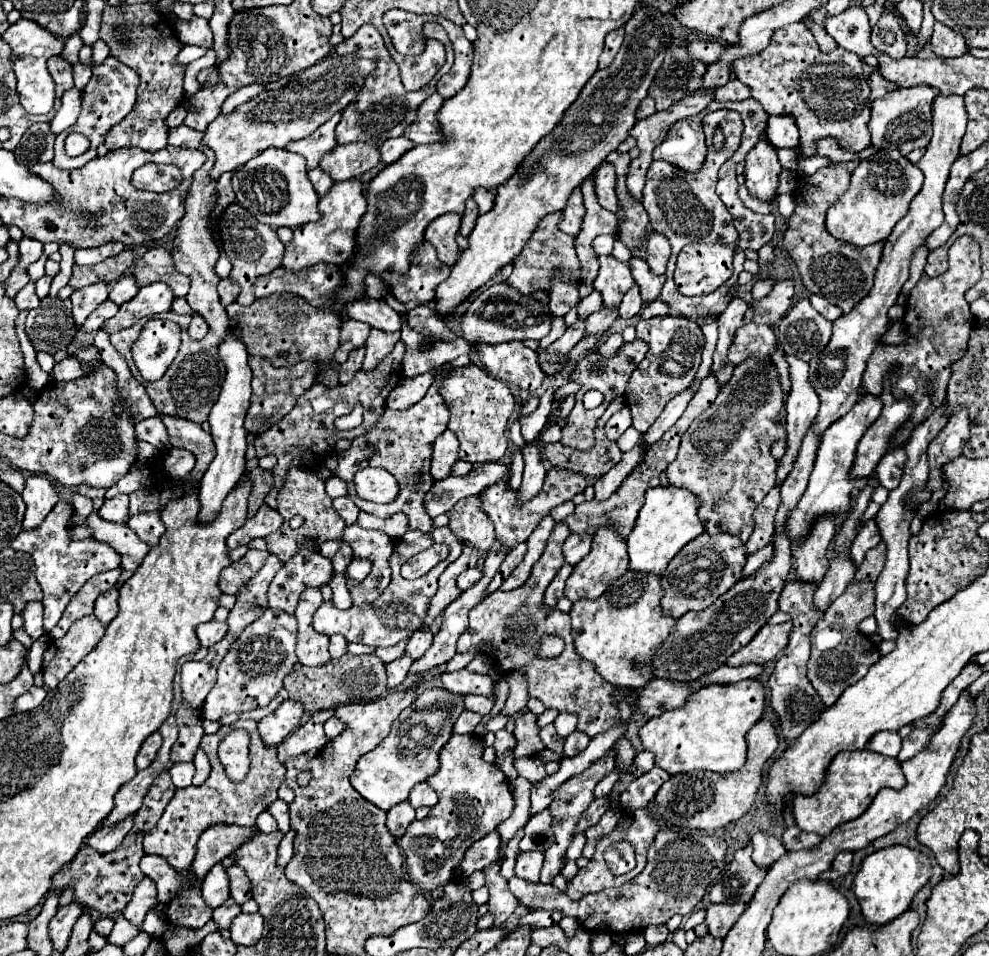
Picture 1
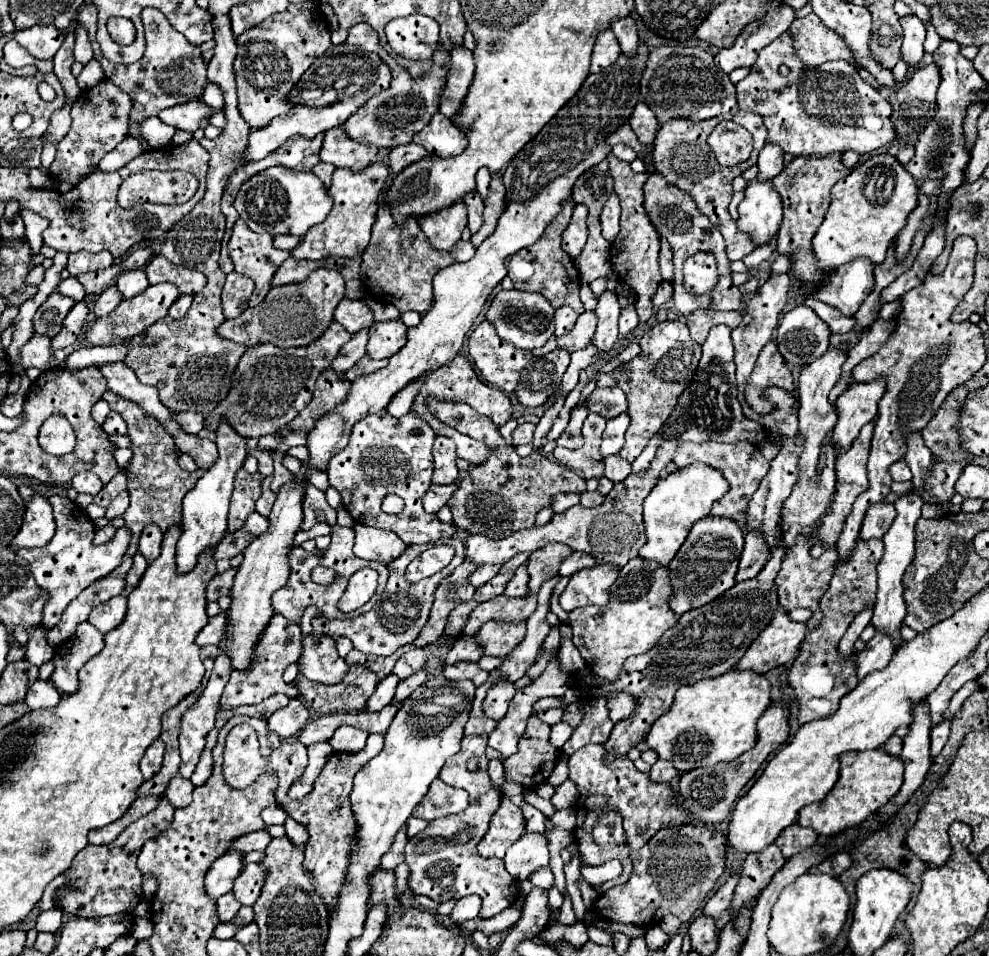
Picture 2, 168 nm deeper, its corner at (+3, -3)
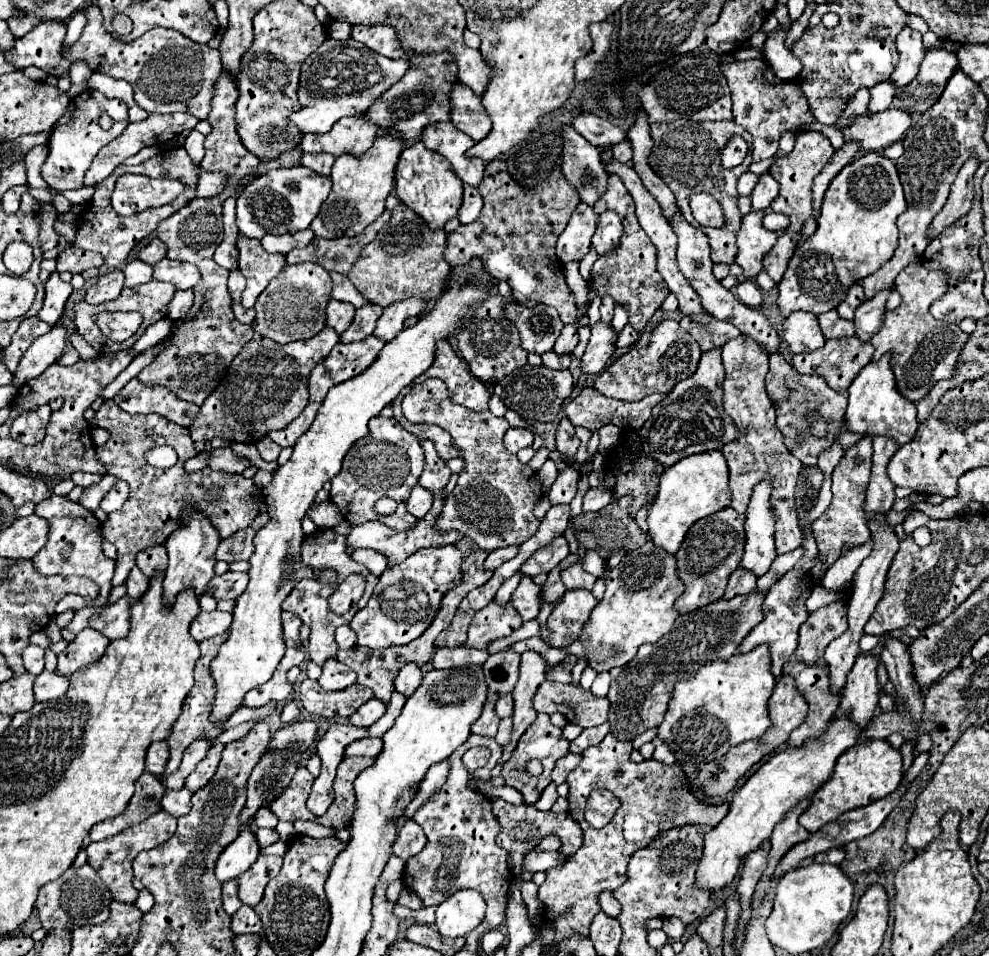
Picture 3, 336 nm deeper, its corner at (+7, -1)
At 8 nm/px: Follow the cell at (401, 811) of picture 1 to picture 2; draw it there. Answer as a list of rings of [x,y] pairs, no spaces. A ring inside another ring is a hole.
[[[402,827],[402,829],[396,833],[396,837],[394,837],[394,841],[392,841],[392,845],[390,845],[390,851],[384,853],[384,857],[382,857],[382,861],[380,861],[380,865],[382,865],[384,869],[396,869],[396,867],[404,861],[406,841],[408,841],[408,837],[406,837],[406,827]]]

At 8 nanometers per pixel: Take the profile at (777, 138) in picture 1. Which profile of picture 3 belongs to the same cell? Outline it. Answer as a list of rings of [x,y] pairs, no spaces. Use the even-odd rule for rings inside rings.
[[[770,173],[760,175],[760,181],[752,191],[752,211],[770,209],[770,205],[776,197],[778,197],[778,183],[772,179]]]

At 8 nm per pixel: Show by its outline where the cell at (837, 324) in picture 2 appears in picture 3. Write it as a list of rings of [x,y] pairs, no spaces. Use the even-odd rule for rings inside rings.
[[[826,311],[824,315],[818,315],[818,321],[826,339],[854,337],[854,323],[842,319],[836,311]]]

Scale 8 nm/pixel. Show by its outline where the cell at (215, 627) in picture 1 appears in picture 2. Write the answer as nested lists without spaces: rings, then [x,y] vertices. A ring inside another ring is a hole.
[[[224,613],[212,617],[212,619],[208,621],[208,625],[198,633],[196,643],[198,643],[200,647],[204,647],[204,645],[218,645],[218,643],[222,641],[222,637],[224,637],[224,627],[226,627],[226,617],[224,617]]]

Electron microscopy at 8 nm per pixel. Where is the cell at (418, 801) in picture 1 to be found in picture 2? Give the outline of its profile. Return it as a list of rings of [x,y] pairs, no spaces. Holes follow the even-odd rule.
[[[436,779],[424,799],[414,807],[412,815],[432,821],[438,817],[446,817],[452,813],[460,813],[468,807],[468,793],[464,789],[454,789]]]

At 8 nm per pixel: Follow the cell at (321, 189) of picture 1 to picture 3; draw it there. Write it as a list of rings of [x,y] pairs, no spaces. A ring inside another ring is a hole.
[[[304,153],[304,155],[300,157],[300,165],[312,169],[312,171],[318,173],[318,175],[328,177],[334,159],[336,159],[336,157],[330,155],[330,153]]]

